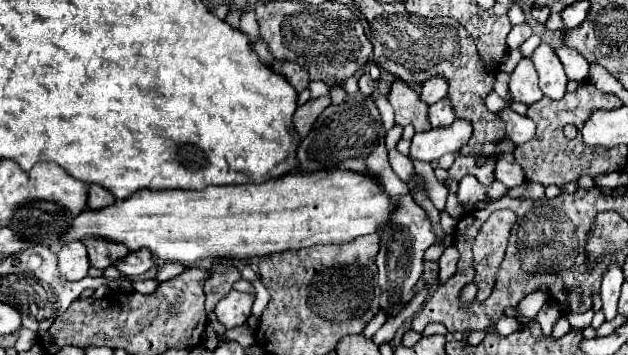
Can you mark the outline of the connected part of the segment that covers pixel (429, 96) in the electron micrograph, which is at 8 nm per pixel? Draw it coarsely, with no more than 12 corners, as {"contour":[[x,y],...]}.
{"contour":[[444,77],[422,83],[422,101],[432,105],[448,97]]}

